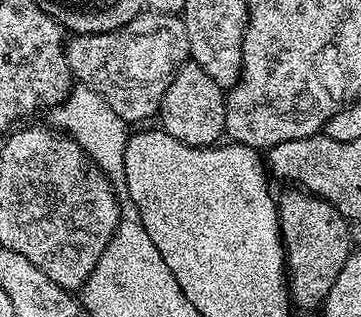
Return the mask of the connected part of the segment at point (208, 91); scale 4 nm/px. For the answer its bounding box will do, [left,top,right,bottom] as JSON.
[158,61,226,147]

